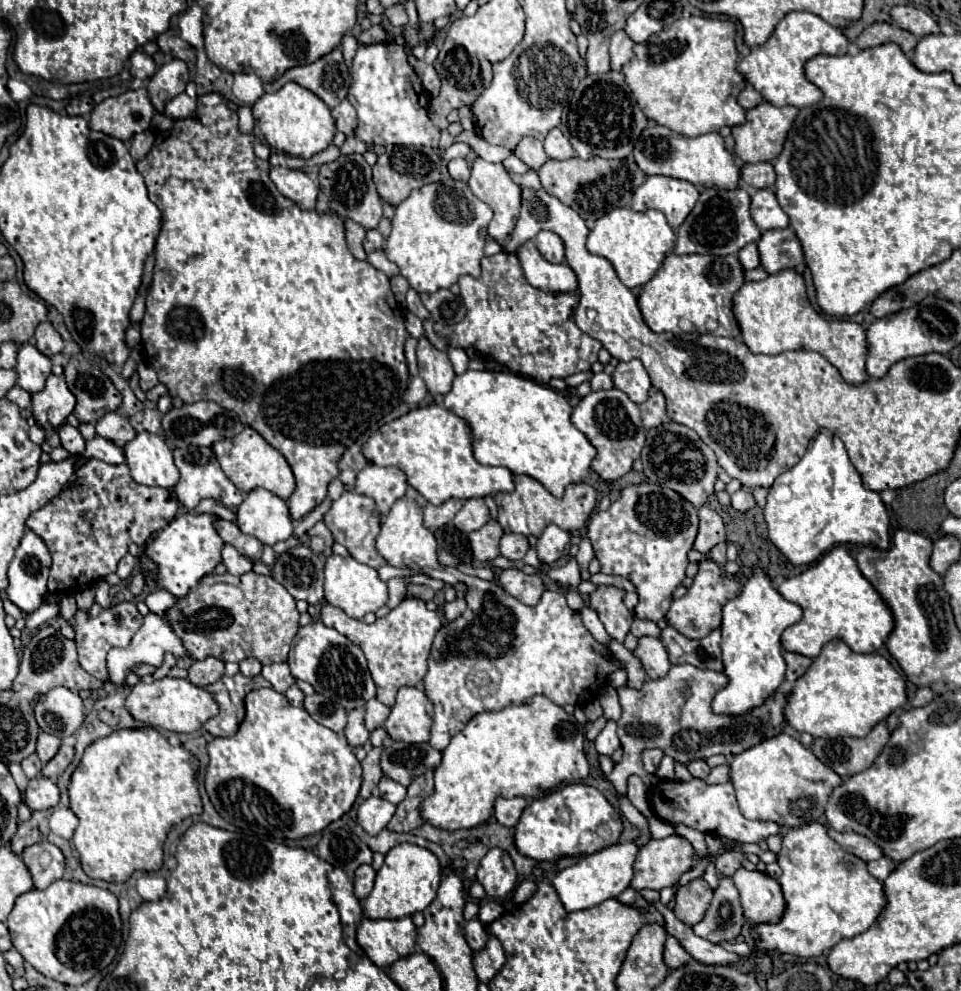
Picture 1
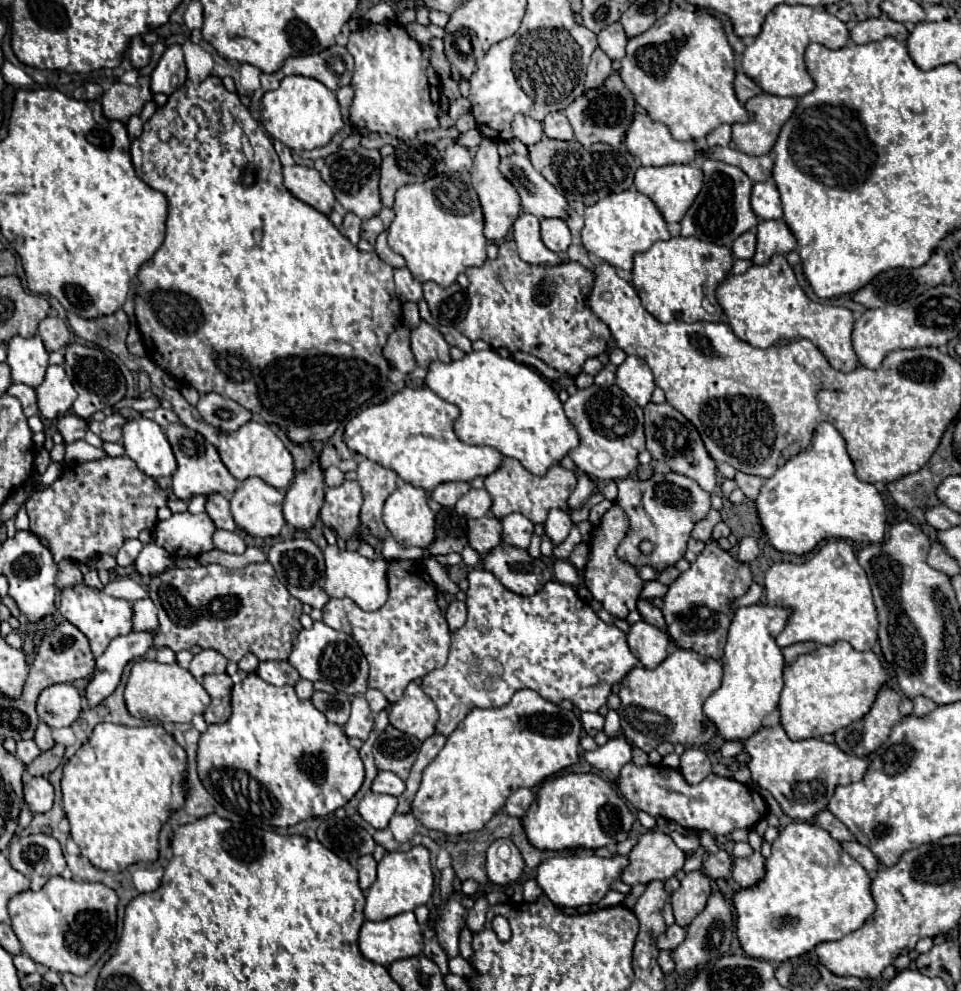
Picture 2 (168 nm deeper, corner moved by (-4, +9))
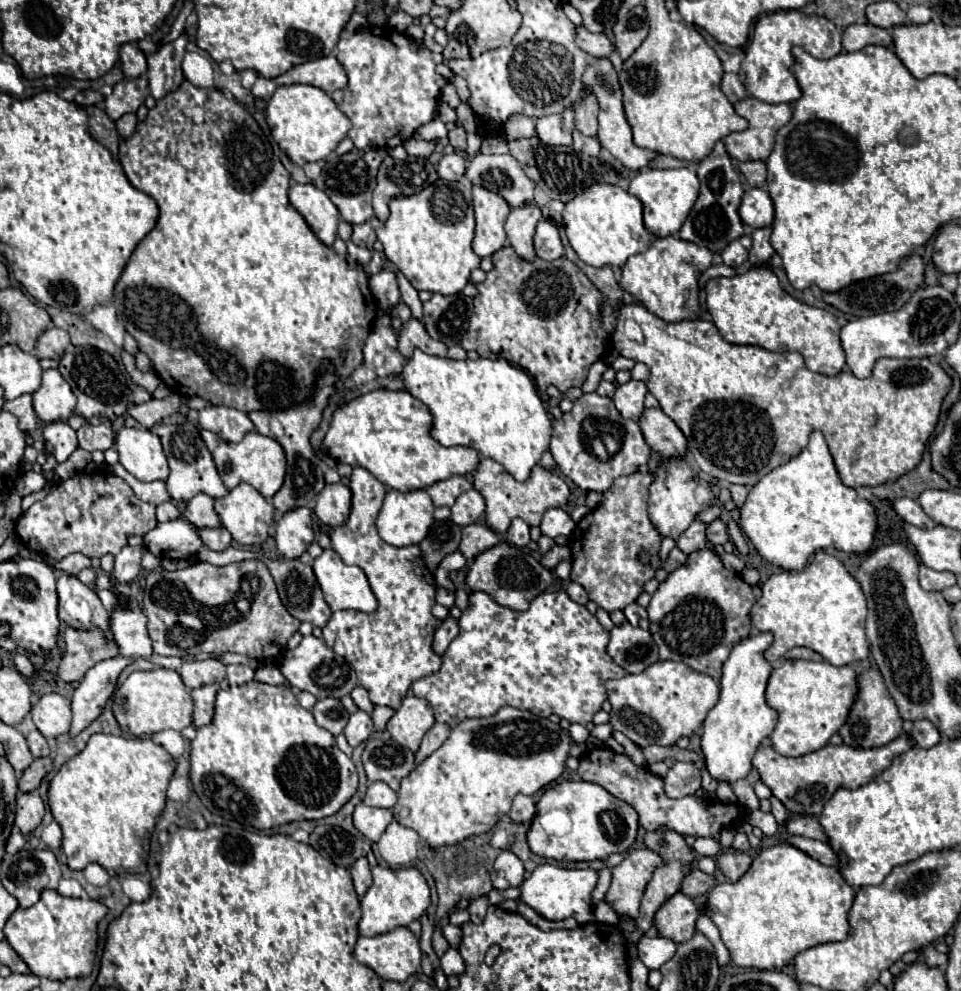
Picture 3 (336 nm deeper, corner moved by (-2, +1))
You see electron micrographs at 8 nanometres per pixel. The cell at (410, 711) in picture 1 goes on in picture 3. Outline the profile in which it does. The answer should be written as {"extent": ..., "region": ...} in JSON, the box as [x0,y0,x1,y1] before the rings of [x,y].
{"extent":[387,694,435,752],"region":[[[407,694],[401,706],[397,708],[395,716],[387,722],[387,732],[397,744],[403,744],[405,748],[417,752],[423,734],[433,724],[435,724],[435,716],[431,704],[427,704],[427,700],[423,698]]]}

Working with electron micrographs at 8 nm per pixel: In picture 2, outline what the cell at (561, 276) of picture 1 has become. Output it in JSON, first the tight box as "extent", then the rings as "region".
{"extent":[513,214,563,264],"region":[[[521,214],[513,224],[513,236],[517,252],[527,264],[561,264],[563,258],[545,248],[539,234],[539,220],[535,216]]]}

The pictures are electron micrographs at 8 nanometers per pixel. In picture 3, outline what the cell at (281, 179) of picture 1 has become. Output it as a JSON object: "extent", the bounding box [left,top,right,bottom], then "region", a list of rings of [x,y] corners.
{"extent":[289,182,339,246],"region":[[[291,182],[289,188],[291,206],[305,218],[313,234],[325,244],[333,246],[339,224],[339,210],[329,200],[329,196],[317,190],[313,184]]]}

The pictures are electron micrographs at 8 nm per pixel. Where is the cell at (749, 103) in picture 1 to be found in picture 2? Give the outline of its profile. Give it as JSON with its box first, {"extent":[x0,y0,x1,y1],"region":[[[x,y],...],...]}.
{"extent":[735,68,763,104],"region":[[[739,68],[739,70],[737,70],[737,76],[735,76],[735,94],[737,94],[739,102],[745,104],[749,98],[763,94],[763,90]]]}

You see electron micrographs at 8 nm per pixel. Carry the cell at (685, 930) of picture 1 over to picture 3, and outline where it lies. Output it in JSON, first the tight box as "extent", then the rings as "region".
{"extent":[637,938,675,970],"region":[[[647,938],[639,940],[637,944],[637,956],[649,970],[659,970],[671,956],[675,954],[675,944],[667,938]]]}

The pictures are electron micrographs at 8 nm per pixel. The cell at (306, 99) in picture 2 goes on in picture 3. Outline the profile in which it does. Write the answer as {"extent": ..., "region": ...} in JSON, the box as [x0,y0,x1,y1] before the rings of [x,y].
{"extent":[265,84,351,166],"region":[[[305,84],[277,88],[275,94],[267,100],[265,114],[275,142],[297,166],[325,160],[351,130],[351,120],[343,116],[333,98],[319,88]]]}

